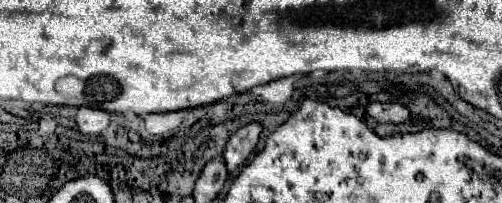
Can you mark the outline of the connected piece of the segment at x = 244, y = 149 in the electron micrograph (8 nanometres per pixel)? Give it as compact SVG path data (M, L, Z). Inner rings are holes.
M247 124L243 128L239 128L227 142L227 148L223 152L225 164L229 172L235 172L237 168L241 168L247 158L253 154L257 142L259 142L259 134L261 134L261 126L259 124Z

